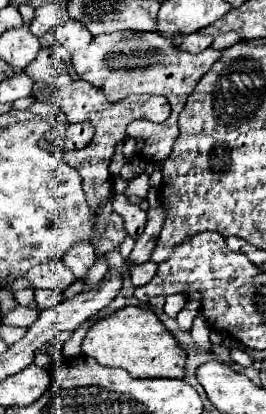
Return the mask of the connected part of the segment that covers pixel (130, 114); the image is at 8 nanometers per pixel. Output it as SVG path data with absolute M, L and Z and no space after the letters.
M42 47L38 57L26 65L24 73L34 81L34 83L42 83L44 89L40 91L40 95L34 95L36 101L50 101L62 107L62 111L68 117L68 123L90 123L94 129L94 137L92 141L80 149L80 151L70 151L64 154L64 160L68 165L74 167L84 183L84 193L86 193L86 201L88 207L92 211L94 217L100 215L104 203L108 201L106 195L112 193L112 175L108 171L110 159L116 151L116 147L126 139L126 127L134 121L134 119L143 119L161 123L170 115L170 103L164 97L154 97L154 95L128 95L122 101L110 103L108 95L104 95L102 89L82 81L82 79L72 79L68 73L68 67L58 61L52 59L52 49L50 47Z

